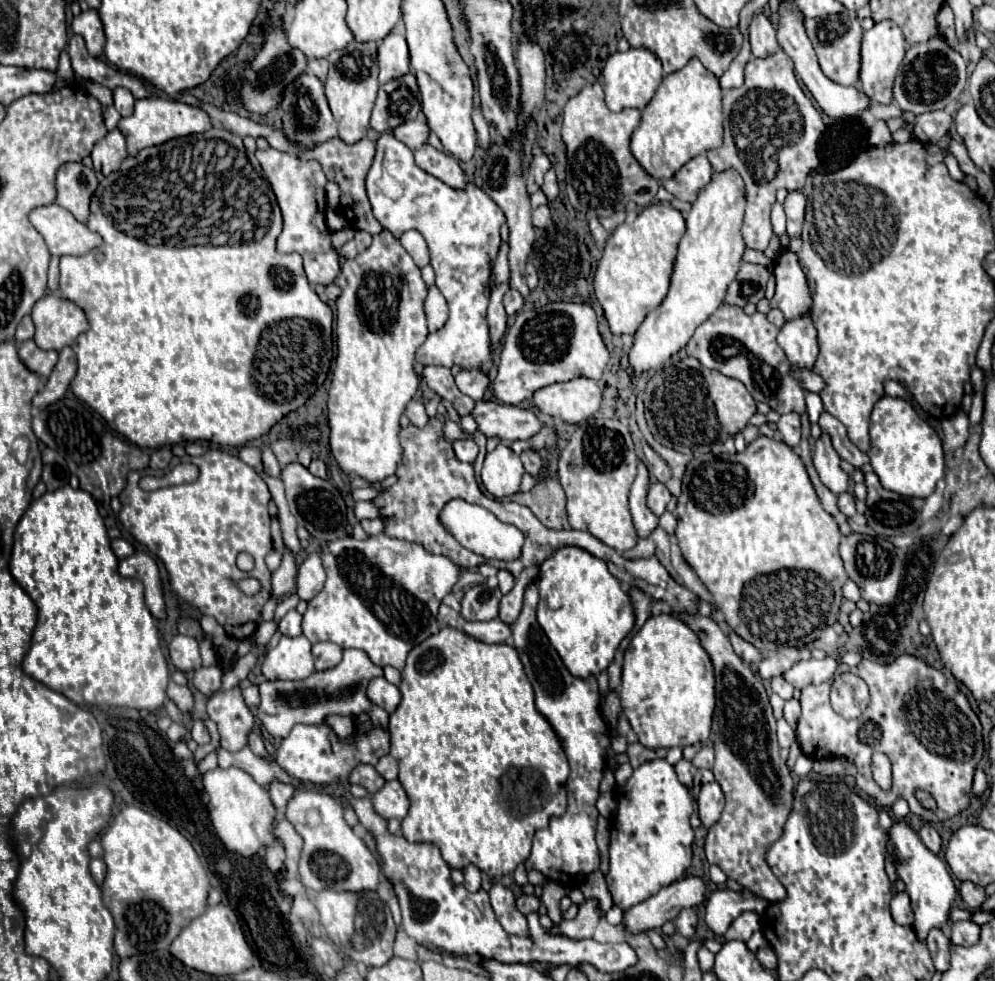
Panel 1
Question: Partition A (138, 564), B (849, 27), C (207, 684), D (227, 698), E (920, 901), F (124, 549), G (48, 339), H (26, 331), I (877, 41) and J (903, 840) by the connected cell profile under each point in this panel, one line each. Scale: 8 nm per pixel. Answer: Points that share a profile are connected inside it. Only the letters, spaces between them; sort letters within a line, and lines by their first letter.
A
B
C
D
E J
F
G
H
I

